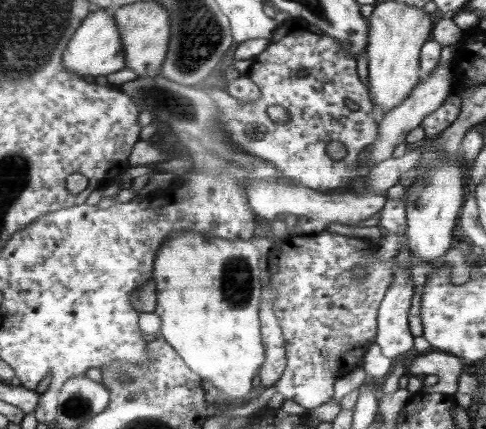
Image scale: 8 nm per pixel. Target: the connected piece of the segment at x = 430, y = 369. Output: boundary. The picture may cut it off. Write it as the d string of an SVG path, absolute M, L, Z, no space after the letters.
M439 350L420 355L410 366L410 371L414 374L437 375L439 381L429 387L429 391L449 395L457 392L460 373L465 370L465 362L459 357Z

